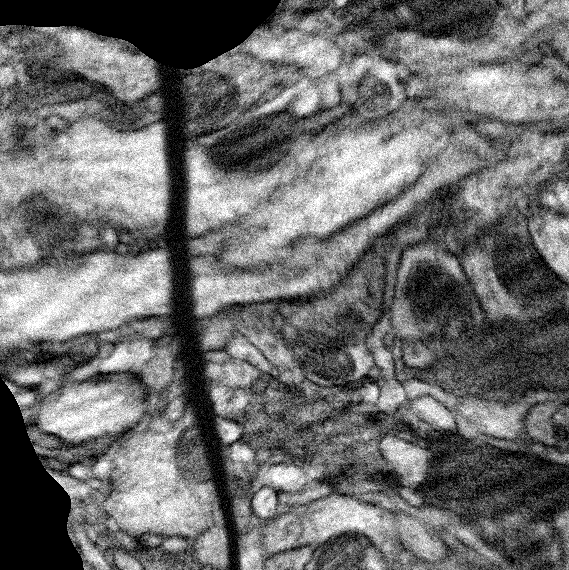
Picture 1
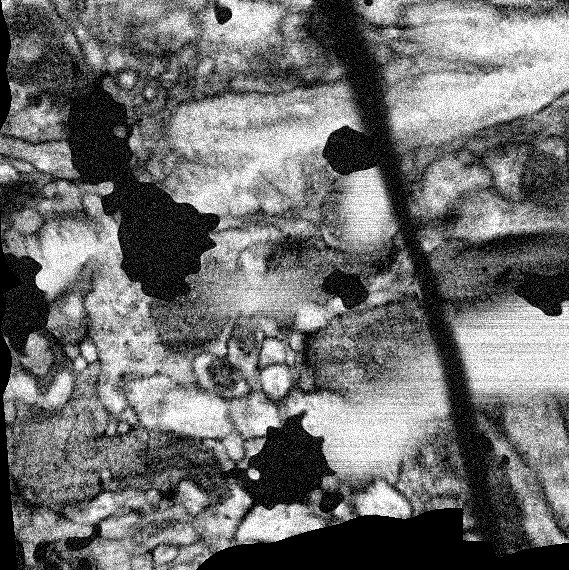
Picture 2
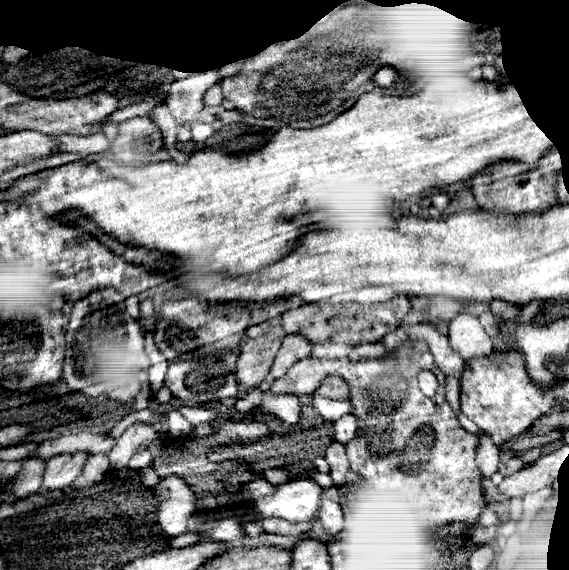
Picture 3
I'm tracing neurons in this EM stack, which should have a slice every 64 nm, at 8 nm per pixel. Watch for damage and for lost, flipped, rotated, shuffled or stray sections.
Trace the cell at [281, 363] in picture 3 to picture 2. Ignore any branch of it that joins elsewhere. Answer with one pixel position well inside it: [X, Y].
[270, 201]

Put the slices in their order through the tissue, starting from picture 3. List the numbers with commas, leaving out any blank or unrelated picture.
3, 1, 2

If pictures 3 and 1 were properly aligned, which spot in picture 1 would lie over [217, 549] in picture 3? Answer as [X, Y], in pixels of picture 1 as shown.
[376, 500]

